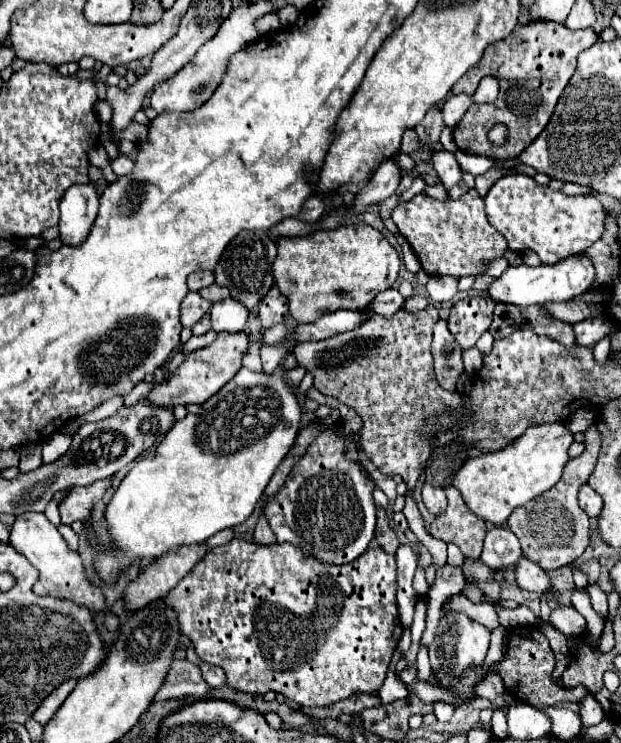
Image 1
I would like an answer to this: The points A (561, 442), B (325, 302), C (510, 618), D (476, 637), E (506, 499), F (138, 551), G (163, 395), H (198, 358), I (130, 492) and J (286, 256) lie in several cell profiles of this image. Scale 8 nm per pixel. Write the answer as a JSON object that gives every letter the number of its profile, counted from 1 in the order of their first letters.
{"A":1,"B":2,"C":3,"D":4,"E":1,"F":5,"G":6,"H":6,"I":5,"J":2}

